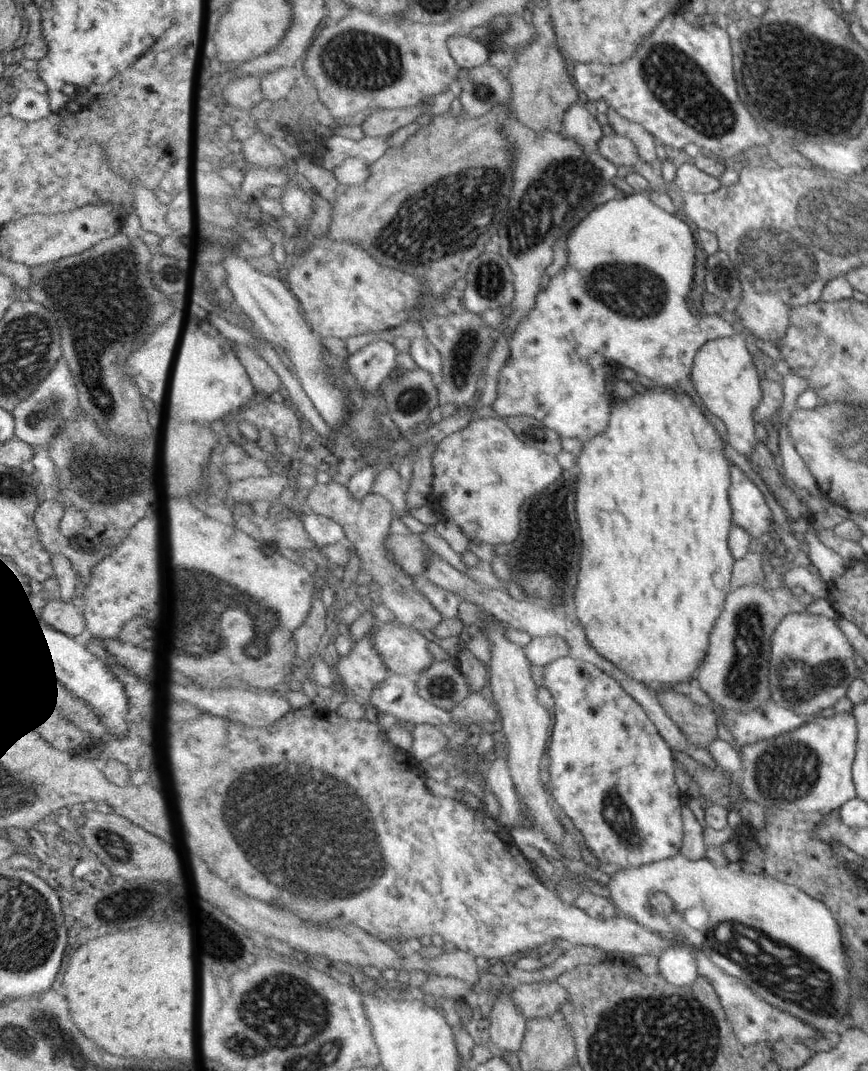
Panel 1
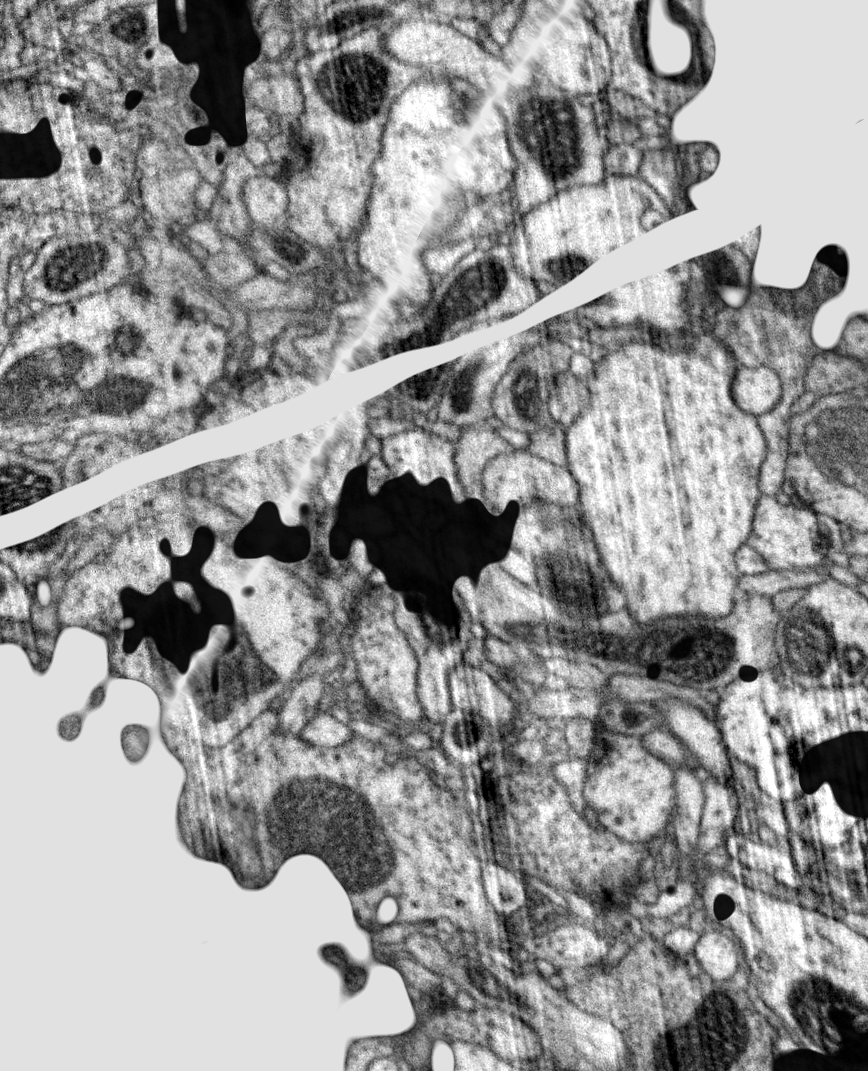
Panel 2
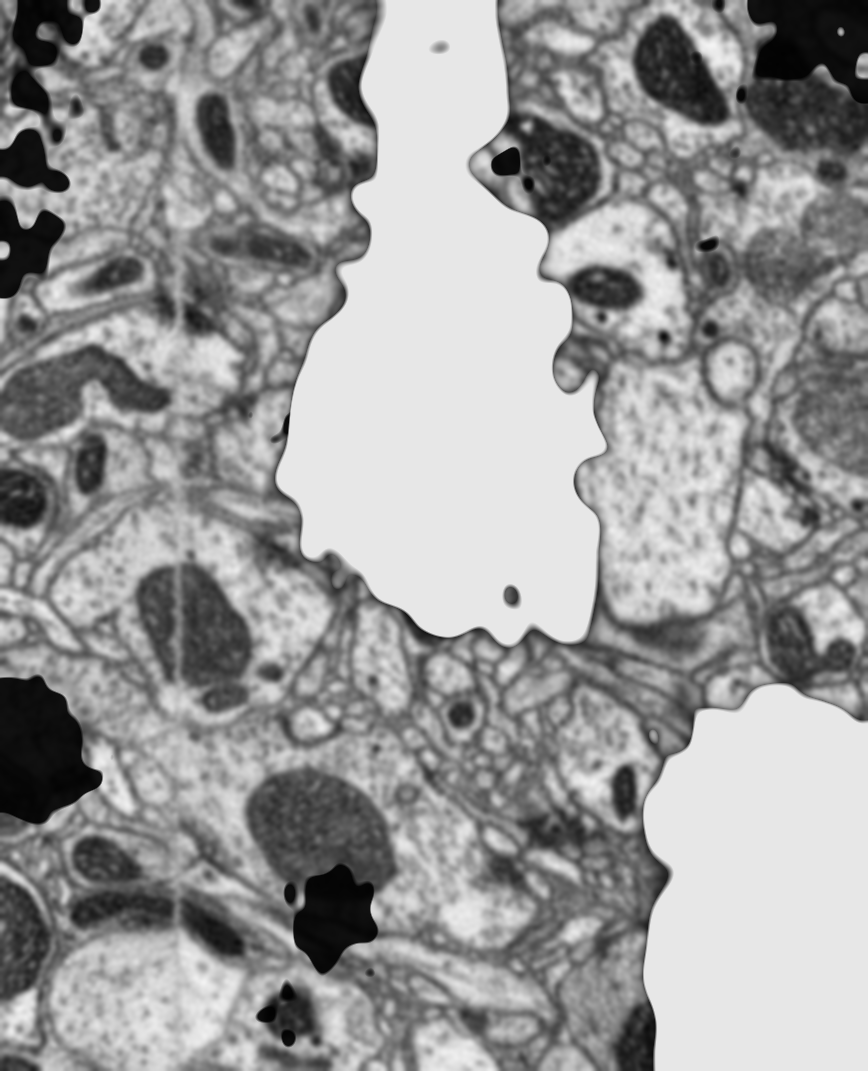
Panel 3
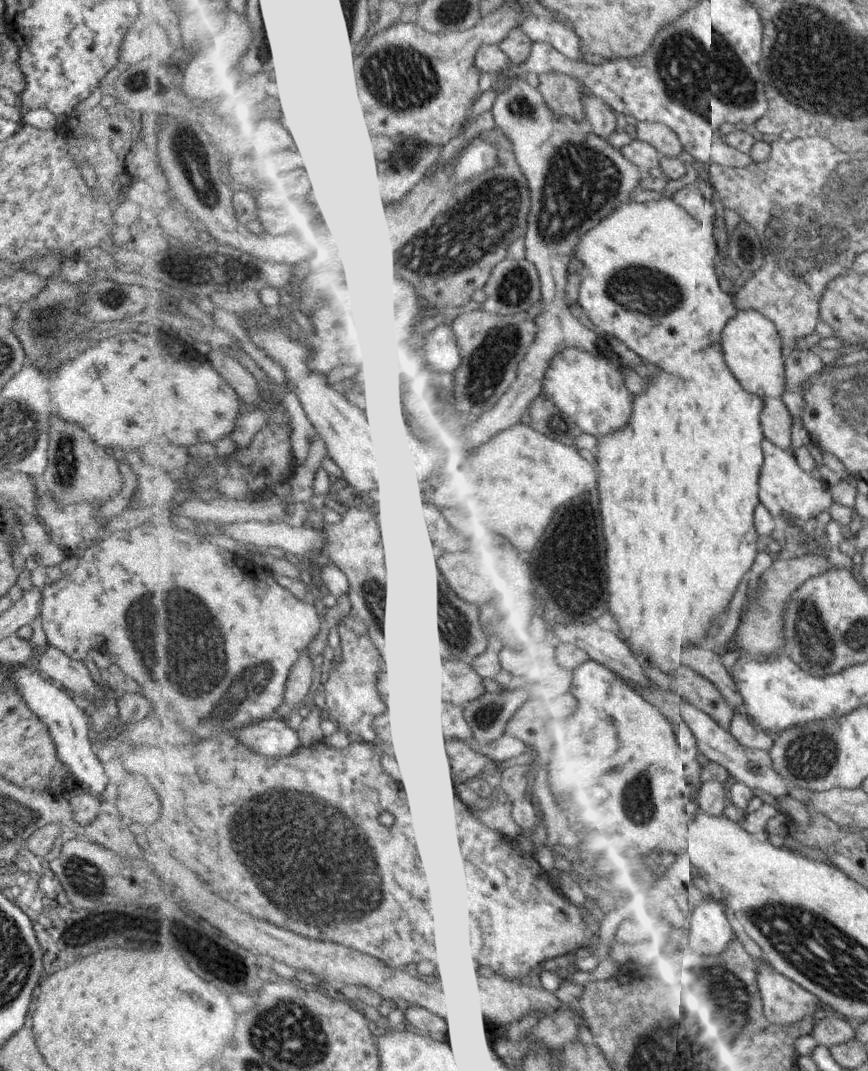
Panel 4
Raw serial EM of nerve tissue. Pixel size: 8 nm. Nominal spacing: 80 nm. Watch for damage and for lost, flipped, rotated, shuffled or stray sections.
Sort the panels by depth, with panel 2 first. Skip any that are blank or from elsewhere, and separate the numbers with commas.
2, 3, 4, 1

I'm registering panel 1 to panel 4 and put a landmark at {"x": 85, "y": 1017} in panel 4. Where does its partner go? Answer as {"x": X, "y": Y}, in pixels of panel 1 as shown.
{"x": 116, "y": 993}

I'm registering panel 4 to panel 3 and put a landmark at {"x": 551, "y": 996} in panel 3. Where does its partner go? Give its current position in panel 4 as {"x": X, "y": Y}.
{"x": 575, "y": 1013}

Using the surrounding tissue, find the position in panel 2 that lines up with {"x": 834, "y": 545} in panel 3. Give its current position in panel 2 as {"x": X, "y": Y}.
{"x": 850, "y": 562}

